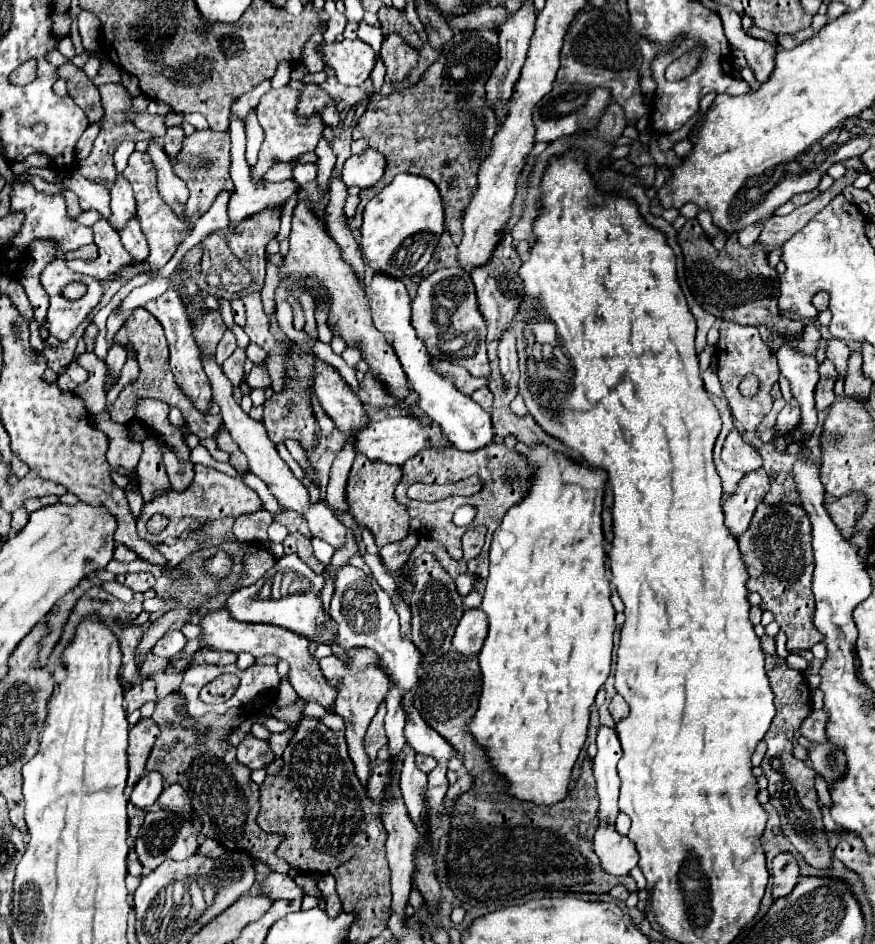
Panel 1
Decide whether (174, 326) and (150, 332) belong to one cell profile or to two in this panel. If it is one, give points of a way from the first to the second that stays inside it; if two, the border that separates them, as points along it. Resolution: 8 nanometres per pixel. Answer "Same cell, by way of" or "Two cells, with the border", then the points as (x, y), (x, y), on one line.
Two cells, with the border (144, 306), (144, 310), (149, 311), (159, 321), (160, 326), (163, 326), (168, 350), (170, 351), (170, 368), (176, 382)

